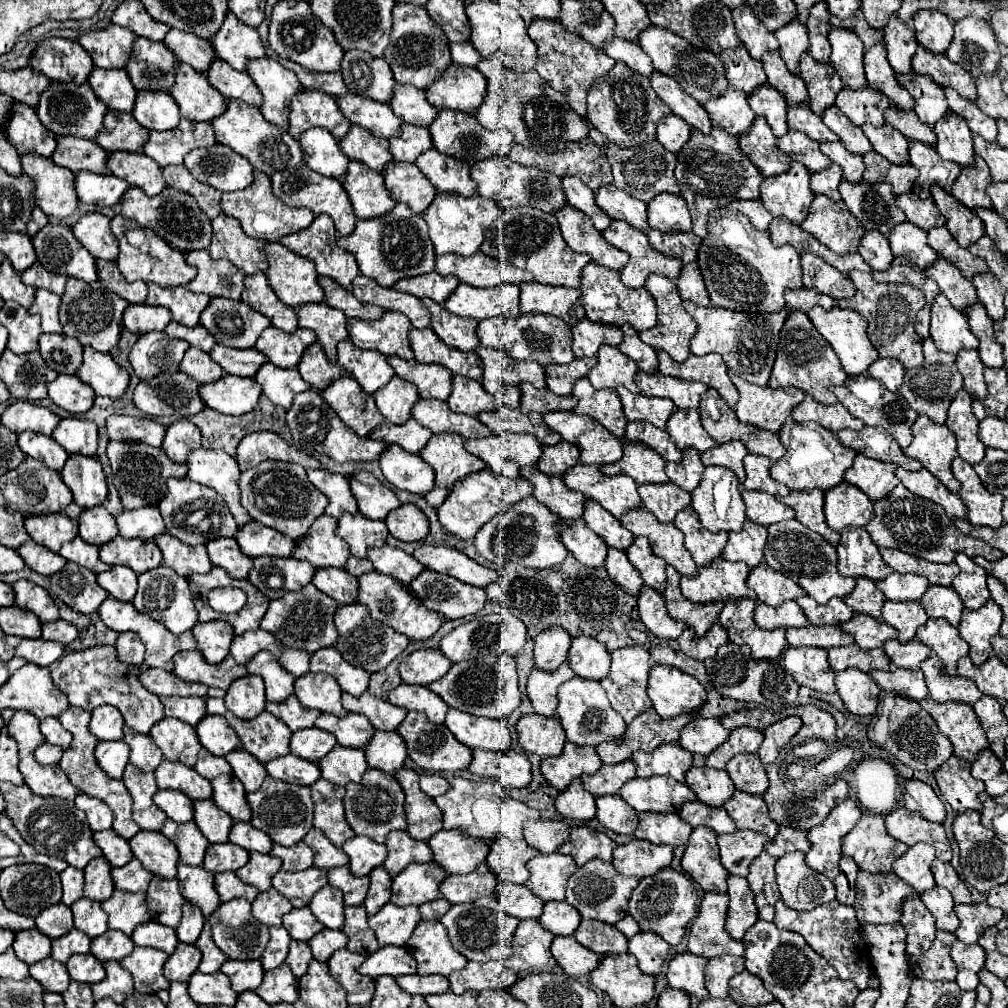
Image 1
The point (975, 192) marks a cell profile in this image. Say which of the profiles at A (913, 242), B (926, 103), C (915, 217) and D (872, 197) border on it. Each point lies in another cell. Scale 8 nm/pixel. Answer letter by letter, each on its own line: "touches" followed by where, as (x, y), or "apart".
A: apart
B: apart
C: apart
D: apart

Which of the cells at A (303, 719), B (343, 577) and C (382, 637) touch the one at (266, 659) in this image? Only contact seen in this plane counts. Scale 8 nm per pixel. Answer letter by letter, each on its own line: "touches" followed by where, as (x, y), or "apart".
A: touches (279, 702)
B: apart
C: apart

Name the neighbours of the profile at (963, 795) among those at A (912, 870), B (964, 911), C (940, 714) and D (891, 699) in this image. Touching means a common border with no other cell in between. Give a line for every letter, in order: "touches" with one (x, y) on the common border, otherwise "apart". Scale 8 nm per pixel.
A: apart
B: apart
C: touches (961, 758)
D: touches (941, 764)

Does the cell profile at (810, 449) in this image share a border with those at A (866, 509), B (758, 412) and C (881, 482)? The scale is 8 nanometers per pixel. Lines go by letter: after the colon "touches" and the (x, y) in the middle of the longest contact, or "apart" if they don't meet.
A: touches (834, 487)
B: touches (782, 423)
C: touches (850, 467)

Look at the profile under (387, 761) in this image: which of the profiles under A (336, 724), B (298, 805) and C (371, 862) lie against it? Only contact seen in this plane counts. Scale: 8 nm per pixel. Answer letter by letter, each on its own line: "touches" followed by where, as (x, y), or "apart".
A: touches (369, 740)
B: apart
C: apart

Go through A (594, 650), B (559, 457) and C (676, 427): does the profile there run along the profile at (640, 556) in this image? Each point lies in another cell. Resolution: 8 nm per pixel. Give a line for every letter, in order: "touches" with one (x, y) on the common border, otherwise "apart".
A: apart
B: apart
C: apart

